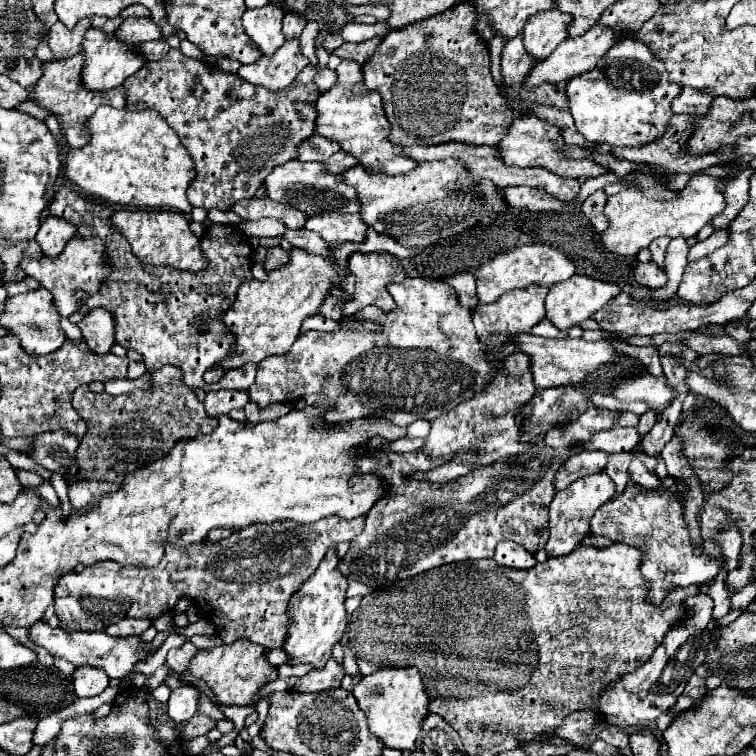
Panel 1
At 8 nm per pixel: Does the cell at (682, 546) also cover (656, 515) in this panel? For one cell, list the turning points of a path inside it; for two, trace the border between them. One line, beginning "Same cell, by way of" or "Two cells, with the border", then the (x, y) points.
Same cell, by way of (675, 528)

